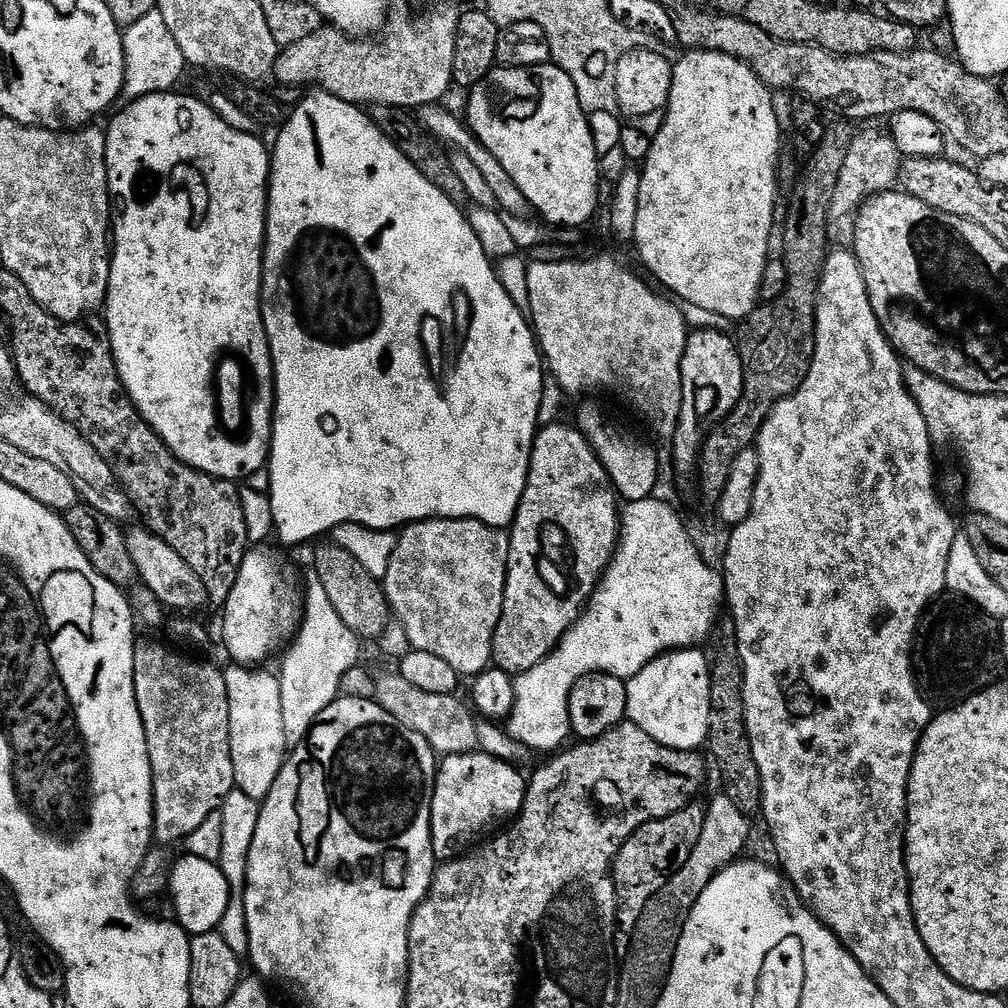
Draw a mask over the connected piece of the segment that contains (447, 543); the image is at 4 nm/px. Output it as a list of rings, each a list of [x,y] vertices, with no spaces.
[[[418,514],[415,516],[415,523],[409,524],[399,533],[394,550],[394,558],[390,558],[390,570],[386,570],[382,587],[384,597],[388,599],[388,606],[391,615],[404,627],[404,636],[409,640],[411,647],[417,652],[434,654],[442,658],[442,662],[452,666],[461,677],[470,676],[476,678],[492,664],[492,643],[494,642],[494,630],[502,618],[502,606],[504,605],[504,587],[508,577],[508,537],[507,531],[499,528],[492,528],[488,525],[487,516],[482,514]]]

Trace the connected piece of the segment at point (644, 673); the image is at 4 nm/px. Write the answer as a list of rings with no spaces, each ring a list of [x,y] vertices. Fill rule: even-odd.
[[[699,647],[665,652],[657,660],[651,660],[637,676],[627,681],[627,685],[627,719],[639,726],[646,734],[650,734],[654,742],[683,752],[694,752],[705,747],[710,722],[710,670],[708,657]]]

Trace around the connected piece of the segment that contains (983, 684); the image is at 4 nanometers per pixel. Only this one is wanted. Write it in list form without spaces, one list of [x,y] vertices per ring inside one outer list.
[[[967,602],[940,603],[933,603],[920,618],[912,663],[921,696],[936,706],[952,706],[997,683],[1001,679],[1000,667],[1006,664],[1006,657],[1000,653],[1000,630],[993,617],[984,615],[979,608]]]

